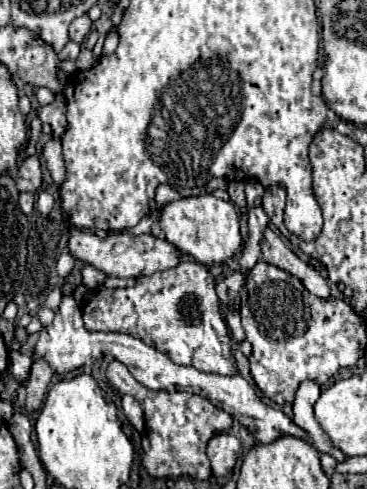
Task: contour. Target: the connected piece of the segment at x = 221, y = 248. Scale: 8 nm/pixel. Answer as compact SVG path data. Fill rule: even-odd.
M202 194L196 198L182 198L164 206L158 220L160 228L166 234L166 240L174 244L180 252L190 254L196 262L204 266L222 264L228 258L234 258L242 250L240 218L232 202L214 198L212 194Z

